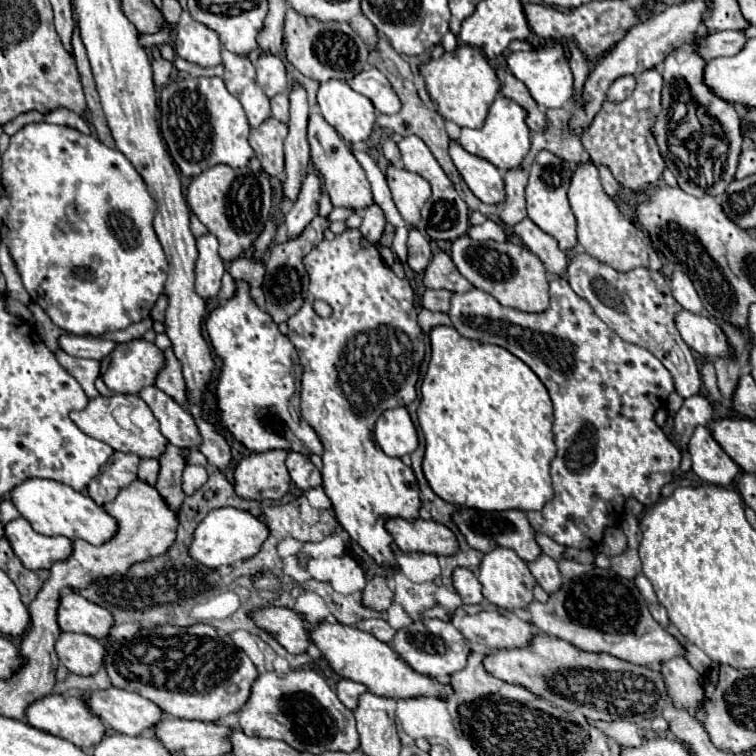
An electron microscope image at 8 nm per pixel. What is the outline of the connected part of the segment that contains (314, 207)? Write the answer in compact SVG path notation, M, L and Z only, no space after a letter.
M311 173L305 177L297 201L293 203L291 211L285 217L289 239L299 235L313 221L313 217L319 211L319 195L321 195L321 179Z

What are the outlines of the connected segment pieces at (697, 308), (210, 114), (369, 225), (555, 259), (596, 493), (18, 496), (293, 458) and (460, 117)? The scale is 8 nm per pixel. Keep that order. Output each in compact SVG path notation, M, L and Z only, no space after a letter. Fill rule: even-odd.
M675 269L673 271L673 277L671 277L671 293L673 297L677 299L677 303L691 311L691 313L701 313L703 311L703 303L691 283L691 279L681 271L681 269Z
M187 77L183 81L171 81L159 97L161 109L161 133L169 147L173 161L187 177L225 163L229 167L247 167L253 157L249 147L247 115L241 103L227 91L221 77Z
M377 203L365 207L363 209L363 225L361 225L361 233L363 233L365 241L367 243L377 243L381 239L385 223L387 223L385 213Z
M525 217L521 223L517 223L513 227L513 231L523 239L527 249L543 261L543 265L549 273L563 275L567 271L567 265L569 265L567 255L559 249L557 241L551 235L547 235L545 231L541 231L529 217Z
M565 277L551 281L551 305L541 315L503 307L493 295L473 287L467 293L453 295L449 317L453 327L463 337L501 345L527 363L551 395L555 409L553 433L557 445L557 453L549 469L553 499L541 511L527 513L527 519L535 531L549 535L553 541L565 547L595 549L603 539L603 531L613 521L619 521L627 499L637 499L643 505L653 505L659 501L663 485L671 483L673 471L681 463L681 453L653 421L653 415L661 405L661 397L665 401L675 391L671 373L655 355L617 337L615 331L611 331L593 313L587 299L579 297L571 289Z
M39 477L25 479L11 491L11 501L17 511L31 523L31 527L43 535L63 535L69 539L83 539L91 545L101 545L117 531L115 519L105 513L89 495L79 493L59 481Z
M289 453L287 457L287 469L291 475L291 483L299 491L309 491L313 487L321 487L321 473L319 469L309 461L303 453Z
M459 45L453 53L443 53L439 59L429 59L419 69L431 99L439 103L439 113L445 119L457 123L459 127L473 129L479 129L485 123L491 103L501 91L501 81L497 79L495 69L487 63L487 57L483 51L479 51L479 47Z

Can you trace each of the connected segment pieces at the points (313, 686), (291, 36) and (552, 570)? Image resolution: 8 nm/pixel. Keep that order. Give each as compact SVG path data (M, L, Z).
M313 669L289 671L285 677L279 677L275 671L259 673L237 717L245 735L279 739L297 751L311 751L313 755L325 751L355 751L359 747L353 713Z
M287 9L285 15L285 51L287 59L305 75L315 81L327 81L327 79L353 79L359 71L367 69L367 57L369 49L365 41L355 33L355 29L347 23L321 23L315 19L301 17L293 9Z
M539 555L535 561L529 563L531 575L535 577L535 581L547 591L547 593L555 593L561 587L561 573L557 569L557 561L547 557L547 555Z

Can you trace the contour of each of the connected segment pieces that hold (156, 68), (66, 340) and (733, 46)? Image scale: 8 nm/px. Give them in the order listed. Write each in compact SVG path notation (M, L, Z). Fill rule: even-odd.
M163 57L153 61L153 79L155 79L155 85L157 87L163 87L163 85L169 83L171 69L173 69L173 63L171 61L165 61Z
M61 335L59 347L73 355L73 357L87 357L87 359L103 359L103 355L111 353L115 347L113 341L107 339L89 339L89 337L77 337L77 335Z
M719 31L697 41L703 59L715 59L737 55L743 49L743 43L747 43L747 37L741 31Z

